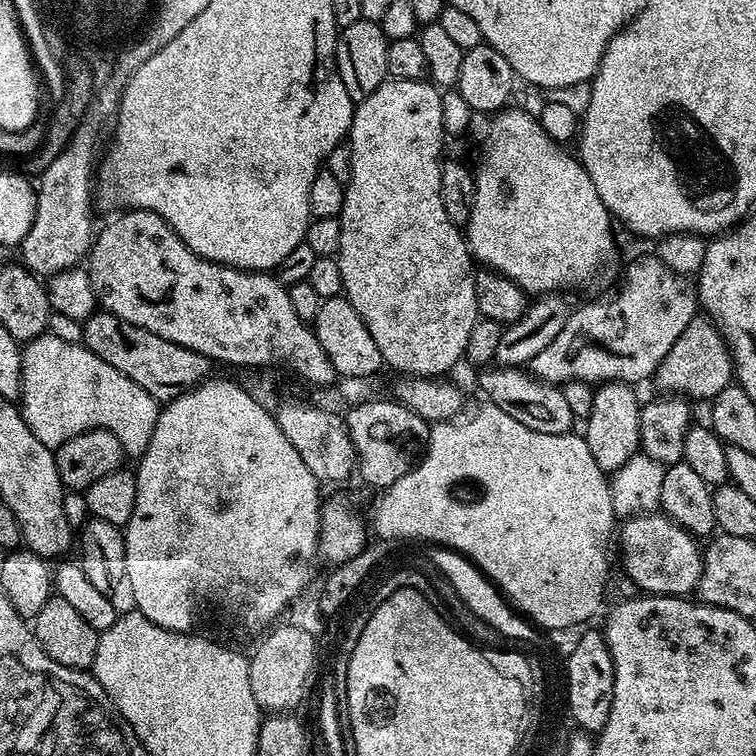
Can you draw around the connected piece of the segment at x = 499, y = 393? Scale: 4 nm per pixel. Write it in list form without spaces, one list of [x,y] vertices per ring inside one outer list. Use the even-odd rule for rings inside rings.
[[[488,366],[481,372],[484,373],[480,376],[480,388],[488,395],[487,403],[498,406],[498,410],[510,414],[510,418],[522,422],[522,426],[538,430],[538,434],[566,434],[573,431],[574,417],[570,414],[563,391],[557,385],[539,380],[523,367]]]

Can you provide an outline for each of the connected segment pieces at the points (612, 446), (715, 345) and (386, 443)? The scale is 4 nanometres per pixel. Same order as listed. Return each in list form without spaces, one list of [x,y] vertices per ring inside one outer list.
[[[611,380],[608,384],[601,384],[594,391],[594,402],[590,406],[590,414],[586,417],[588,424],[582,429],[586,446],[590,446],[590,454],[594,454],[594,462],[605,472],[617,472],[632,456],[640,452],[640,409],[642,400],[636,397],[637,389],[631,384],[622,384],[618,380]]]
[[[697,314],[690,320],[690,325],[682,330],[678,342],[670,346],[670,354],[662,358],[654,377],[654,384],[657,384],[661,388],[659,391],[664,394],[692,400],[695,400],[694,398],[712,400],[724,388],[731,385],[733,378],[732,358],[724,337],[709,318]]]
[[[394,398],[389,400],[365,399],[364,403],[349,407],[346,412],[348,433],[354,442],[358,476],[361,476],[372,488],[386,490],[398,478],[402,478],[414,466],[412,451],[423,449],[430,431],[429,421],[414,414]]]

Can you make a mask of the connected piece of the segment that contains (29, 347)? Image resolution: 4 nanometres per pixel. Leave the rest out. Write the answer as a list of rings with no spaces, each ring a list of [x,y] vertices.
[[[45,334],[27,341],[23,345],[22,355],[22,386],[20,387],[19,410],[24,415],[26,426],[34,433],[34,438],[42,442],[42,446],[53,450],[60,448],[70,438],[95,428],[110,430],[118,442],[122,442],[125,457],[139,458],[144,455],[146,446],[150,446],[150,438],[154,434],[154,426],[160,417],[161,405],[138,382],[130,382],[126,374],[114,370],[110,362],[102,362],[98,354],[94,354],[83,344],[62,342],[62,338]]]

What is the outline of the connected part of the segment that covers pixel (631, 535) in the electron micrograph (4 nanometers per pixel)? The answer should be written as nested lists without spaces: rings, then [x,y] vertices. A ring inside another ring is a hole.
[[[645,514],[625,519],[619,525],[618,540],[619,536],[620,564],[641,593],[682,597],[695,593],[704,561],[701,545],[696,545],[699,544],[697,537],[691,536],[685,528],[666,515]]]

